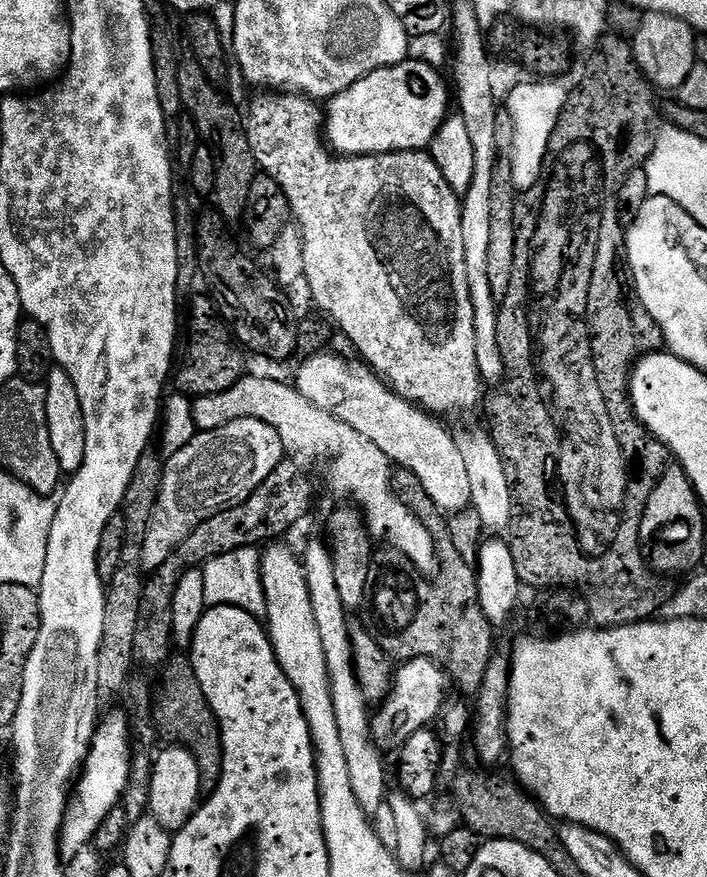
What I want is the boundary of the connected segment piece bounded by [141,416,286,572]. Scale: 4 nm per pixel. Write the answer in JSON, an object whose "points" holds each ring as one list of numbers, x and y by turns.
{"points":[[254,417,242,418,229,424,223,424,209,432,197,431,189,444,178,449,174,455,167,457,163,465,164,480,160,487,160,497,142,544,141,569,161,569,165,561,172,556,173,550,181,545,190,534,222,508,230,508,233,504,246,502,254,490,258,490,266,482,266,478,277,475,280,459,286,451,285,441,266,421,255,420]]}

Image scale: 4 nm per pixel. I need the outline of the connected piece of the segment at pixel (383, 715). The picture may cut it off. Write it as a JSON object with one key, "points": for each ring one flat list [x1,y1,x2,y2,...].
{"points":[[412,656,394,672,394,687,388,697,379,705,380,713,374,716,374,734,379,740,392,740,396,736,397,745,403,746,416,732,423,732,432,719,441,715,445,707,444,672,437,661,430,656]]}

